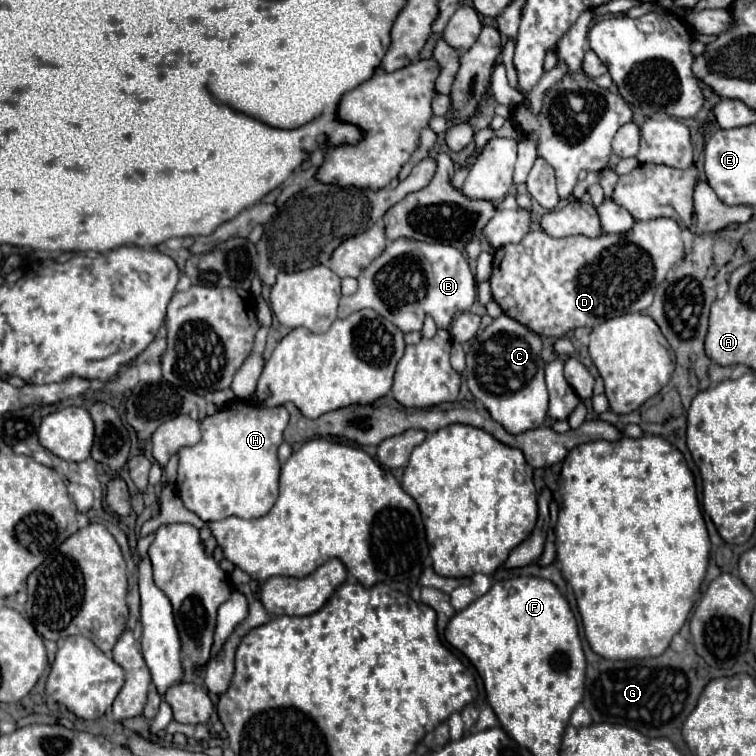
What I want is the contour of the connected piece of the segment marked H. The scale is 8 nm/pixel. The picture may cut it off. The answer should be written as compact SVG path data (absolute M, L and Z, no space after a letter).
M235 400L225 408L217 410L213 416L201 420L201 440L195 446L185 446L177 452L179 456L179 472L177 472L177 494L183 500L185 508L195 512L201 520L225 520L229 516L237 518L259 518L265 516L277 500L279 488L279 472L281 464L277 458L277 450L283 442L283 430L289 422L289 414L285 406L265 408L255 402Z

